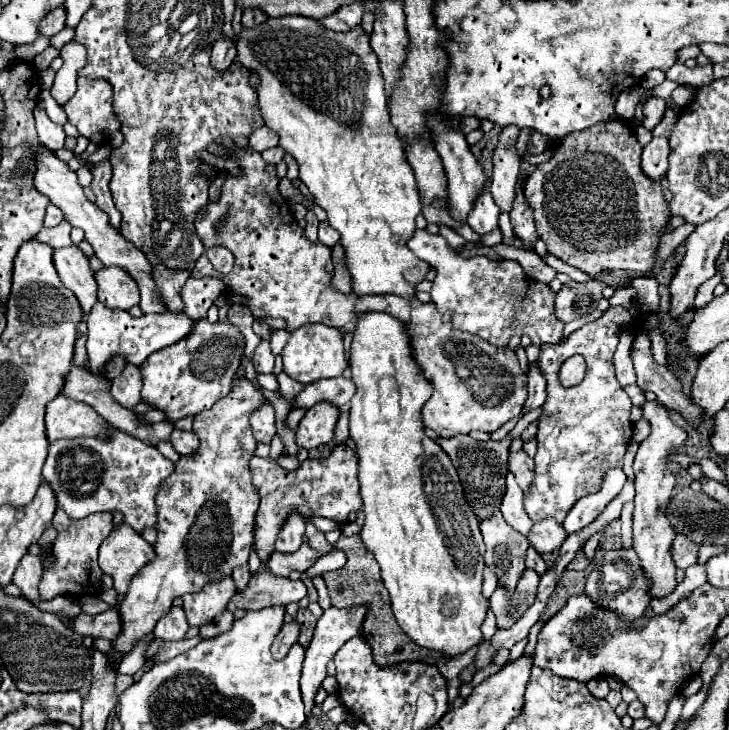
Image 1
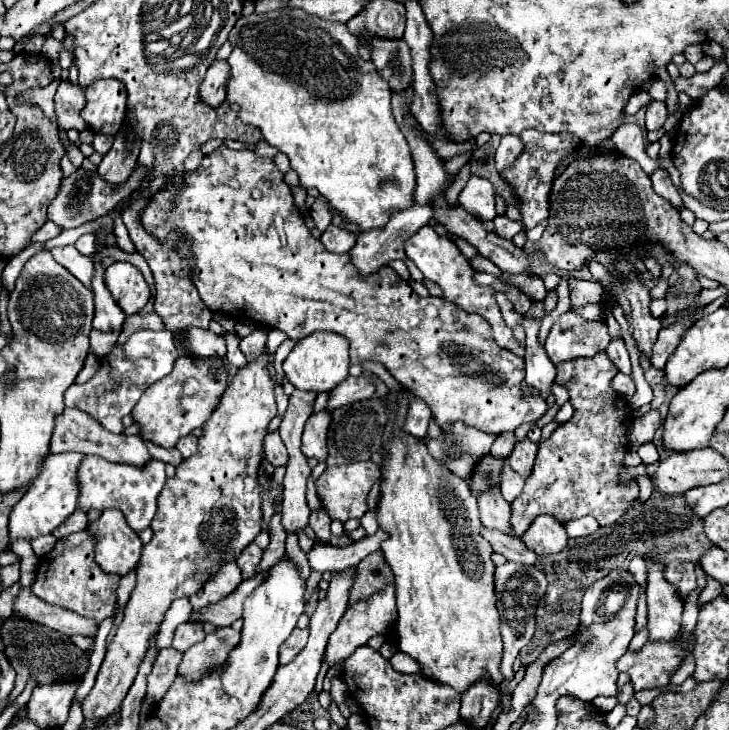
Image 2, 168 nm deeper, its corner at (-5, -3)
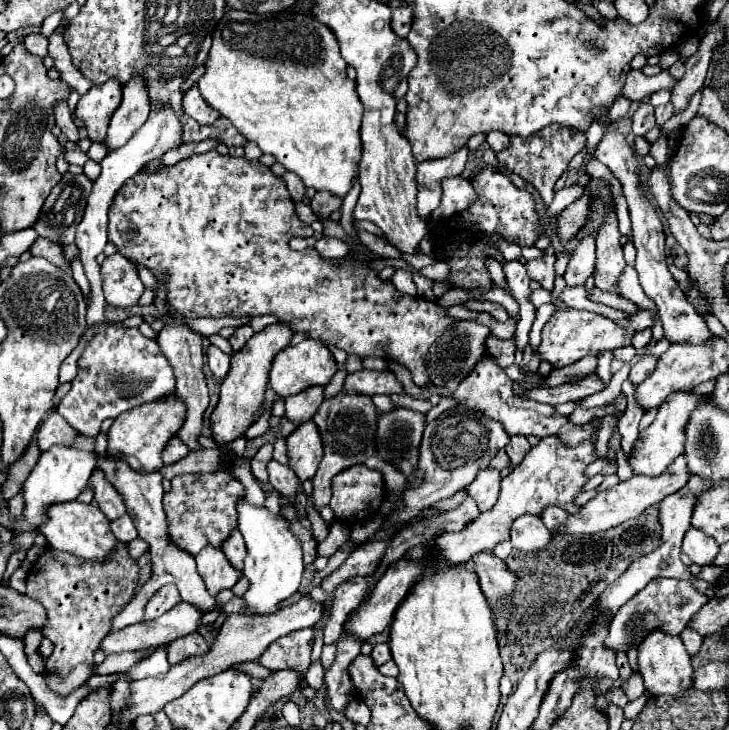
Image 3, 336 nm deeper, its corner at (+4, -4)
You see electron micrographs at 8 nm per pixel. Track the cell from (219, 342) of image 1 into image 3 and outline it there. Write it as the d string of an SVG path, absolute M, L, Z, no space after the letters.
M174 395L164 401L140 405L114 419L112 427L108 429L108 449L106 451L110 455L116 455L118 459L126 461L128 467L134 471L140 471L140 473L160 471L164 465L160 459L160 453L166 447L168 439L174 437L176 431L180 429L182 421L184 421L184 413L186 413L184 405Z

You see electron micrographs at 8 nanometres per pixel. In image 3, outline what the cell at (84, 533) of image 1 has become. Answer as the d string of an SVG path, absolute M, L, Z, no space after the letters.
M118 541L107 559L104 565L100 565L100 561L80 561L80 557L72 557L72 553L60 553L48 547L28 573L26 595L44 605L48 625L44 625L42 635L54 643L54 653L48 659L50 671L44 679L48 687L60 695L72 693L90 675L126 672L144 656L143 650L122 652L107 656L98 667L94 665L94 651L112 629L112 617L134 597L140 575L138 563L128 553L128 543Z

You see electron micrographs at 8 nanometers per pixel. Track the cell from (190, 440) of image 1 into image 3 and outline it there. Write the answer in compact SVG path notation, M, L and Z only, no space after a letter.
M172 437L162 451L162 461L164 461L164 465L172 465L172 463L184 459L186 455L188 455L188 447L182 441L178 441L176 437Z

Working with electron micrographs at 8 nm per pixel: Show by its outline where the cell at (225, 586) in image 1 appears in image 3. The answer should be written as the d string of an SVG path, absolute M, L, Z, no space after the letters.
M212 545L196 555L196 565L210 595L218 595L222 589L232 589L242 577L242 573L234 569L232 563L224 557L222 549Z

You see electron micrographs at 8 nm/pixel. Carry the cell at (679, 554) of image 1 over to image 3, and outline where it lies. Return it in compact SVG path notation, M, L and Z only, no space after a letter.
M654 579L652 583L646 585L644 591L636 593L636 597L632 597L632 601L626 601L620 607L620 611L616 613L616 617L608 629L608 637L604 643L612 651L626 653L630 647L638 647L640 641L644 641L644 637L648 637L648 633L652 633L652 629L664 629L664 633L680 635L684 631L686 623L690 621L690 617L694 613L698 613L706 603L708 603L708 597L704 597L704 593L696 593L696 587L688 581Z

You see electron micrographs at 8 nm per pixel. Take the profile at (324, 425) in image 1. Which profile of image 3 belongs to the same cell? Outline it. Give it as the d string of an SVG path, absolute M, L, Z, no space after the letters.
M304 421L290 437L286 437L288 447L288 467L304 483L314 477L318 463L322 459L322 441L316 433L314 421Z

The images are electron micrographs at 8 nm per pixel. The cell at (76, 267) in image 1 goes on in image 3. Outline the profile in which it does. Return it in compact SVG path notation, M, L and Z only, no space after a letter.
M38 237L34 241L34 245L28 249L32 255L36 257L44 257L48 261L52 261L54 265L58 265L60 269L70 269L68 263L64 263L64 255L62 255L62 247L50 241L44 241L44 237Z

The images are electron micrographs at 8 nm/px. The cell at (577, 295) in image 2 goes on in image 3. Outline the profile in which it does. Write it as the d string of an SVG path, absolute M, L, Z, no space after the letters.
M590 235L590 237L584 237L572 253L568 269L564 273L566 285L572 287L572 285L586 283L586 279L592 275L594 263L596 263L596 241Z

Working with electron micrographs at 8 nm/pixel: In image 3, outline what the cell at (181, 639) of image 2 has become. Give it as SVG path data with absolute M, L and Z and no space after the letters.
M190 633L188 637L180 637L180 639L170 643L168 661L172 665L178 665L180 661L184 661L188 657L196 657L196 655L204 655L204 653L208 653L208 645L202 639L202 635L200 633Z

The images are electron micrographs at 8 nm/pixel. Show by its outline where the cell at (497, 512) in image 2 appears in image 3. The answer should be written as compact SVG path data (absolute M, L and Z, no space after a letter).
M486 467L486 469L482 469L482 471L476 475L476 479L468 485L468 493L476 499L480 511L492 509L492 505L494 505L496 499L498 499L500 481L502 481L500 471L492 469L492 467Z

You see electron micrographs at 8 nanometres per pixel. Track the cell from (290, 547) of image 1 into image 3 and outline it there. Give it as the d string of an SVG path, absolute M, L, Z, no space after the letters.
M324 387L304 389L304 393L296 393L296 397L286 399L286 419L302 423L304 419L312 419L316 409L324 401Z

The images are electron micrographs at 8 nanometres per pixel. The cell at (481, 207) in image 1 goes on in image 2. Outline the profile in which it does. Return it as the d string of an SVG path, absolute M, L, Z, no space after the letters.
M471 176L467 186L459 194L459 204L469 214L473 214L475 218L479 218L483 222L493 220L497 216L497 212L495 212L495 190L493 190L489 180L479 178L479 176Z

